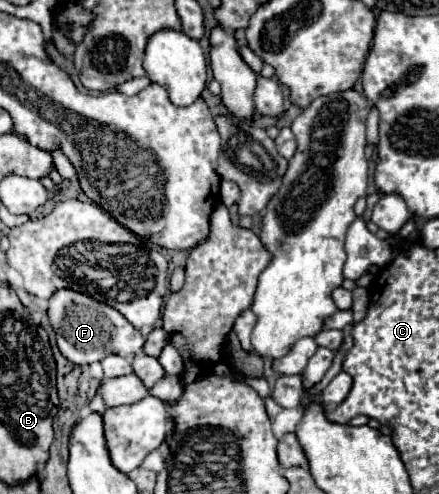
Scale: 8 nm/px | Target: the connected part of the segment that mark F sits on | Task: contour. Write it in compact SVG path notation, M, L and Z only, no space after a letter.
M56 290L48 300L48 320L56 332L56 344L64 358L82 366L100 362L108 354L134 356L144 346L144 336L118 310L74 290Z

